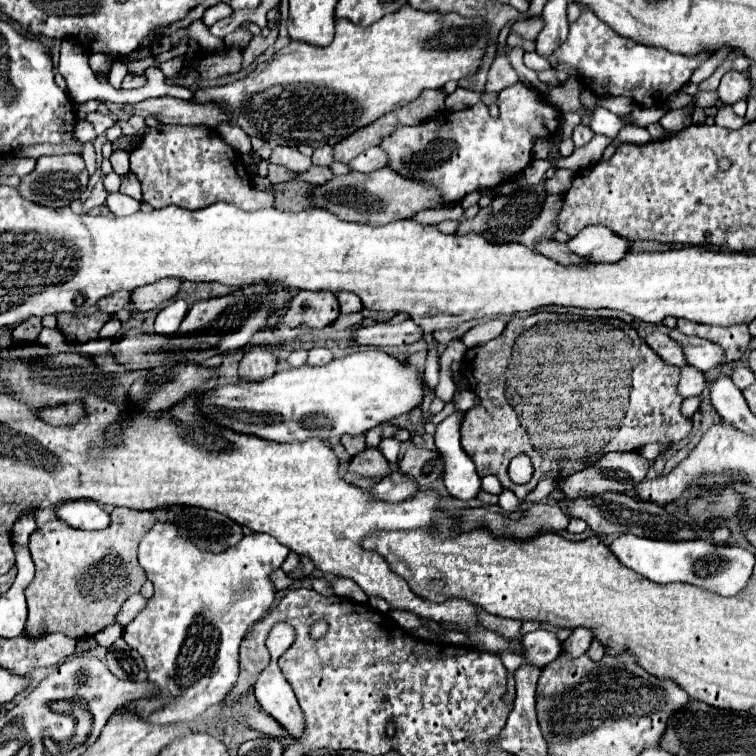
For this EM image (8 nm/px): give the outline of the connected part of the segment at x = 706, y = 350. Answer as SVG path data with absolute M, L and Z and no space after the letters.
M671 330L669 336L683 348L685 360L691 366L705 372L707 368L721 364L721 348L717 348L717 344L713 344L709 340L703 340L699 336L687 336L679 330Z

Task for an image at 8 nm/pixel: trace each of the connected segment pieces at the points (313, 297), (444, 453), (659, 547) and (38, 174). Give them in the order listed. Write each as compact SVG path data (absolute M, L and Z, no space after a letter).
M297 292L289 304L287 304L287 316L281 318L277 324L275 324L275 330L281 330L281 328L299 328L299 326L305 326L305 328L325 328L329 326L331 322L335 322L335 318L339 316L339 302L337 302L337 296L331 294L331 292Z
M463 412L447 416L441 424L437 424L435 440L437 440L437 452L441 452L441 458L445 462L443 482L449 496L459 500L471 500L481 490L481 478L475 470L473 460L461 448L461 420Z
M623 534L615 538L609 550L617 556L617 560L635 570L637 574L649 578L651 582L667 584L667 582L687 582L699 586L703 590L715 592L719 596L735 596L741 588L747 586L749 576L755 566L755 556L739 546L717 546L707 540L681 540L681 542L665 542L665 540L649 540L633 534Z
M65 154L65 156L41 156L37 160L37 166L31 174L21 178L21 184L17 186L21 198L31 200L35 204L43 204L49 208L65 208L73 200L79 200L81 192L87 188L89 174L85 170L85 162L79 154Z

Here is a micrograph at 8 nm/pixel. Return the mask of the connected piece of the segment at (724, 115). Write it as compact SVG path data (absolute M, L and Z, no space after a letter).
M725 106L725 108L719 110L719 114L717 114L717 118L715 118L715 124L717 124L717 126L723 126L723 128L737 130L742 128L745 121L744 118L737 116L734 111L731 110L731 106Z

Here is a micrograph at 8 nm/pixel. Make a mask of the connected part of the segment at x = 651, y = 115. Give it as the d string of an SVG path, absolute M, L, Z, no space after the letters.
M637 106L633 110L633 124L637 126L647 126L651 122L659 122L659 118L665 114L663 108L643 108L643 106Z

